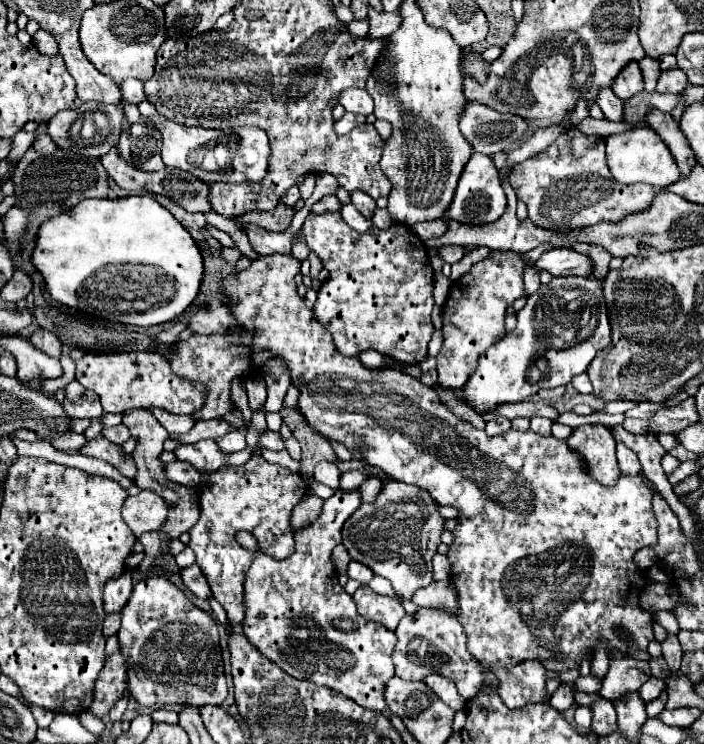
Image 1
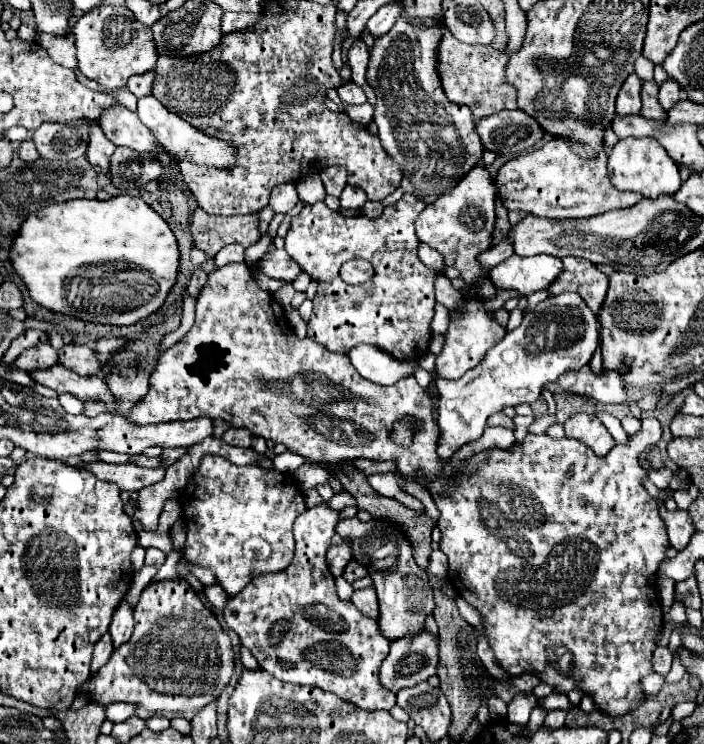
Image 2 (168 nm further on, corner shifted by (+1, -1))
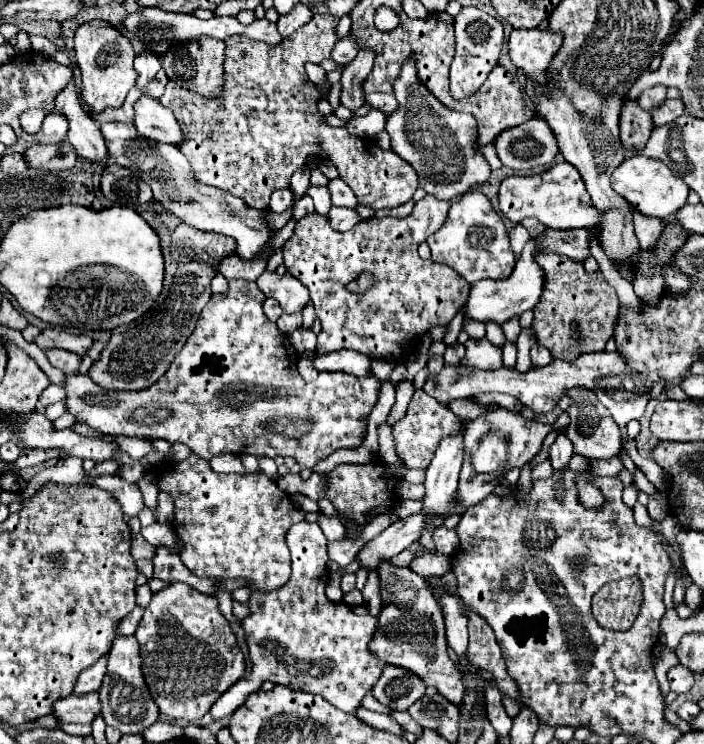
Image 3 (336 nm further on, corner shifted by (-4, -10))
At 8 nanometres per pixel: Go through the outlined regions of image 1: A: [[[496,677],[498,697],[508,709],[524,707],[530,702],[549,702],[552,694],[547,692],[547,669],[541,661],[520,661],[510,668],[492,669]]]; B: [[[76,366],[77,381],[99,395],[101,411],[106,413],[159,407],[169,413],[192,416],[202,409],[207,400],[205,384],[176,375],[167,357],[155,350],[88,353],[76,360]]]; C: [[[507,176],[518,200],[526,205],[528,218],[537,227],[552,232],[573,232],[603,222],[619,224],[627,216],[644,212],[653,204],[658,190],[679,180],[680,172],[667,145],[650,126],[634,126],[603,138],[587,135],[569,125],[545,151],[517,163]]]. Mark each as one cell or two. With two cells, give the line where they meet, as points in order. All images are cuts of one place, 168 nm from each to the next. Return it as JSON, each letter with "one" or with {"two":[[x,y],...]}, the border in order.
{"A":"one","B":"one","C":{"two":[[605,138],[605,162],[610,174],[619,182],[642,181],[657,190]]}}

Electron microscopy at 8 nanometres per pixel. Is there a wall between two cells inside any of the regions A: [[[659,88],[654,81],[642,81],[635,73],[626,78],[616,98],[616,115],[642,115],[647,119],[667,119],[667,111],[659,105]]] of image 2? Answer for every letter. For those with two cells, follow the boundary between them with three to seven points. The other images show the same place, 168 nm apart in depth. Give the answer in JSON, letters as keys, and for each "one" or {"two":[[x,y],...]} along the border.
{"A":{"two":[[642,81],[639,94],[640,114]]}}

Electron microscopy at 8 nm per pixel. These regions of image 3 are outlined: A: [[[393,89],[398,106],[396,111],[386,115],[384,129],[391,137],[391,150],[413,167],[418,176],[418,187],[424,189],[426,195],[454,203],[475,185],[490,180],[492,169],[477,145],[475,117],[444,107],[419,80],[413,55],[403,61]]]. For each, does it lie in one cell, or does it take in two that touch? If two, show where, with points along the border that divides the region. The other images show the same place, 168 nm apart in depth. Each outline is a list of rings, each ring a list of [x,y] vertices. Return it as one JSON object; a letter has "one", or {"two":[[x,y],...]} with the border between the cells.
{"A":"one"}

